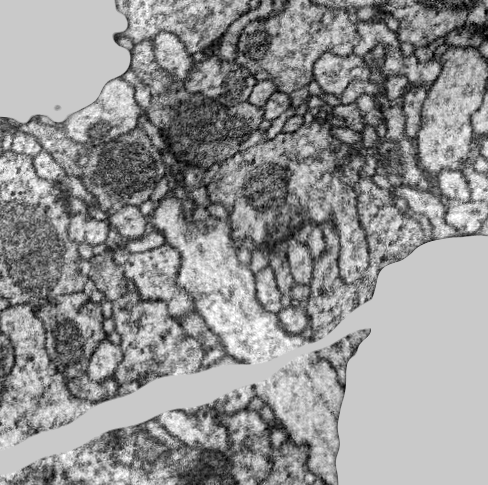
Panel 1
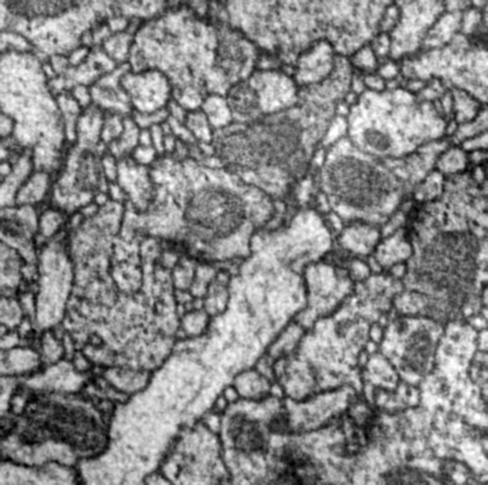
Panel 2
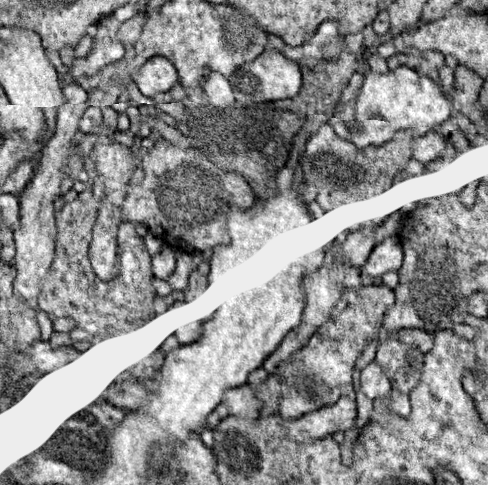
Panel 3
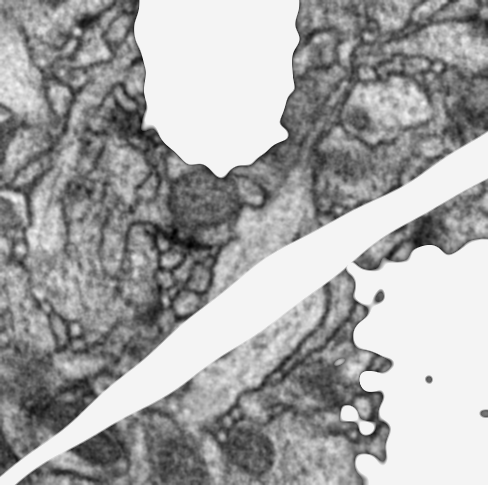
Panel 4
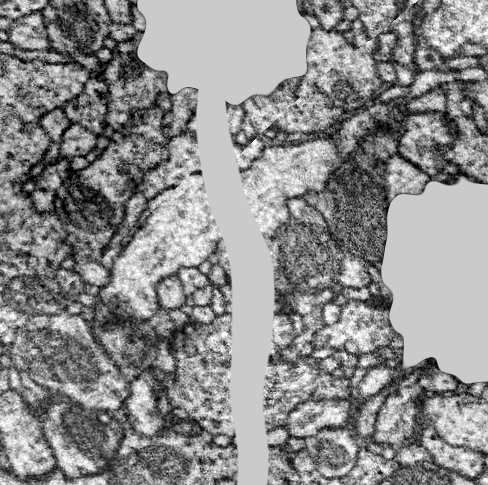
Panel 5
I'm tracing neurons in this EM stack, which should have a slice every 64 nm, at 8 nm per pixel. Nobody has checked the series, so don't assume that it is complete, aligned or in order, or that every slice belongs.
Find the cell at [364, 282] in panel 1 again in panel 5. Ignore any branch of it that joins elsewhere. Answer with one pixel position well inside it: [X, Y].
[219, 393]

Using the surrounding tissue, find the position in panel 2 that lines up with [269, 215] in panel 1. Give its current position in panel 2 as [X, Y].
[211, 239]

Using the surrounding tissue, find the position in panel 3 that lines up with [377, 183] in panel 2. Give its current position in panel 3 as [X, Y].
[359, 174]

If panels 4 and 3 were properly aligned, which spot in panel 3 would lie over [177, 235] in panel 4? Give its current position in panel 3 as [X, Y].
[166, 236]

